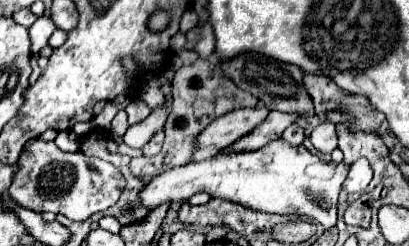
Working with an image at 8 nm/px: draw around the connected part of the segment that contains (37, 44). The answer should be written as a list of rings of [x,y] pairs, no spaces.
[[[38,17],[38,21],[30,27],[30,51],[32,55],[38,55],[46,45],[48,45],[48,39],[50,35],[54,33],[56,25],[48,19],[48,17]]]

